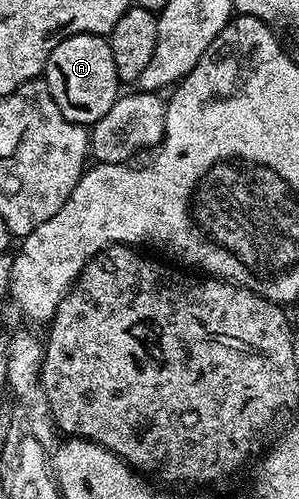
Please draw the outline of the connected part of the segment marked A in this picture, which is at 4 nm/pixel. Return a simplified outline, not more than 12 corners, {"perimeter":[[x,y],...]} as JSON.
{"perimeter":[[103,34],[50,52],[42,78],[62,116],[85,128],[122,94]]}

